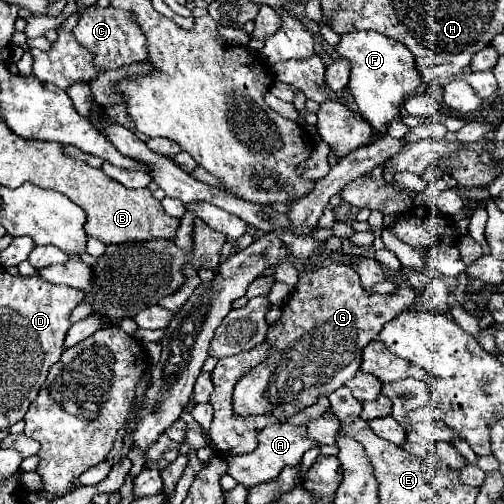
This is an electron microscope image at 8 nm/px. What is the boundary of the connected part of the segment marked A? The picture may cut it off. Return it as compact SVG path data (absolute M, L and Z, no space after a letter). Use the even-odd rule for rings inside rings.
M290 422L270 424L258 434L258 448L254 452L238 454L238 456L226 456L228 474L232 478L236 478L240 484L244 484L246 488L250 488L250 486L256 486L256 484L262 484L266 480L276 478L282 472L282 468L286 468L286 466L300 464L302 454L306 450L314 448L314 446L318 446L318 444L308 438L308 428L306 426L294 426Z

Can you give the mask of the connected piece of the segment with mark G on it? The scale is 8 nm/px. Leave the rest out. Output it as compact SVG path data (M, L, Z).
M342 262L300 272L296 290L282 308L282 320L268 330L266 340L272 344L268 360L252 368L234 388L234 414L272 414L288 420L314 404L320 394L344 386L360 370L362 350L378 338L386 322L410 308L416 298L418 294L410 286L388 296L366 296L358 274Z

